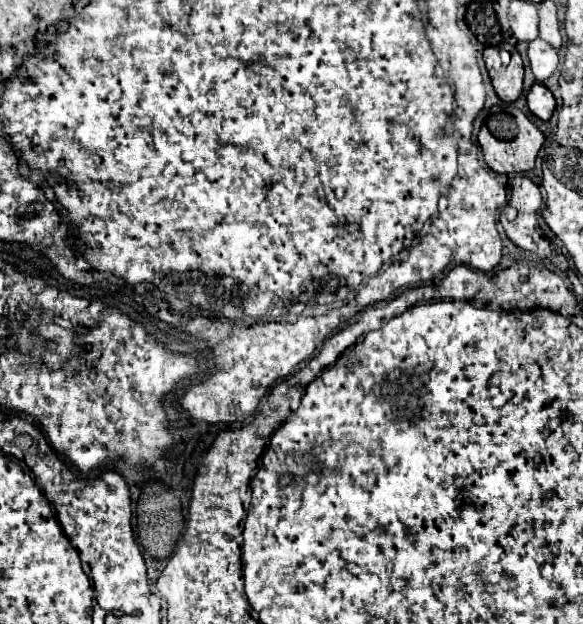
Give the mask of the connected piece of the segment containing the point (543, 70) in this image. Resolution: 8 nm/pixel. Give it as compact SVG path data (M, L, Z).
M536 38L528 44L528 58L530 58L530 68L538 82L544 82L558 68L560 62L556 48L544 42L542 38Z

